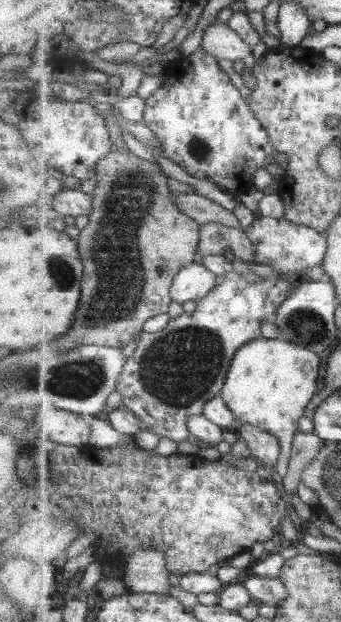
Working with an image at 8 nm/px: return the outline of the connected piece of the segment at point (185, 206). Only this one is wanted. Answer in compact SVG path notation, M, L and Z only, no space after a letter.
M177 193L176 205L186 216L192 217L202 226L206 223L221 222L229 227L242 228L240 220L234 216L234 212L222 208L216 202L207 200L204 196L198 196L196 193Z

